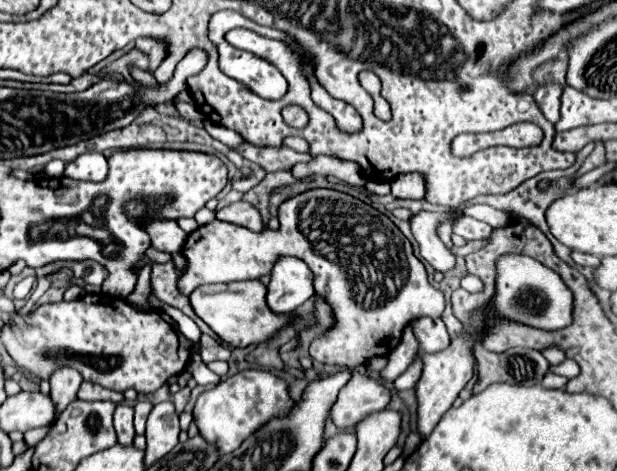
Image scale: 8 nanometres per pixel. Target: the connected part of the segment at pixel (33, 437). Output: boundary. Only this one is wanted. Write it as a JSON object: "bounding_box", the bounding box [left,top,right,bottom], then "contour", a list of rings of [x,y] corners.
{"bounding_box":[24,428,48,446],"contour":[[[36,428],[36,430],[28,430],[28,432],[24,432],[24,442],[28,444],[28,446],[36,446],[44,436],[46,436],[46,432],[48,432],[48,428]]]}

